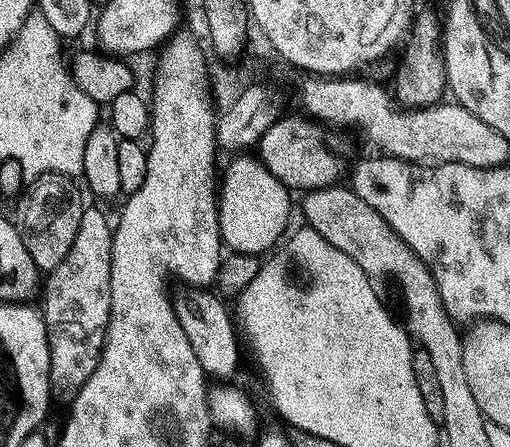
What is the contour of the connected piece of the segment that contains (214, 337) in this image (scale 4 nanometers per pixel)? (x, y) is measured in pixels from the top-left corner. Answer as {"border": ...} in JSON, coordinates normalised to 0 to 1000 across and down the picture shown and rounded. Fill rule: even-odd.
{"border":[[[367,635],[355,638],[351,644],[355,649],[349,651],[347,658],[343,651],[343,655],[339,655],[335,660],[337,687],[341,689],[341,698],[349,707],[349,720],[353,725],[357,725],[357,743],[365,743],[365,761],[373,761],[373,779],[380,779],[380,796],[388,796],[388,814],[396,814],[396,823],[400,826],[400,834],[402,834],[402,839],[406,839],[406,843],[410,848],[416,848],[416,850],[447,850],[447,848],[453,848],[447,843],[451,843],[453,837],[461,832],[463,817],[467,817],[471,810],[471,774],[473,774],[473,783],[475,783],[475,765],[473,765],[473,758],[467,754],[467,729],[465,729],[465,723],[459,718],[457,696],[453,702],[453,698],[447,696],[443,687],[439,687],[439,680],[443,680],[441,669],[437,664],[433,664],[431,658],[418,653],[414,647],[386,644],[380,640],[371,640]]]}

